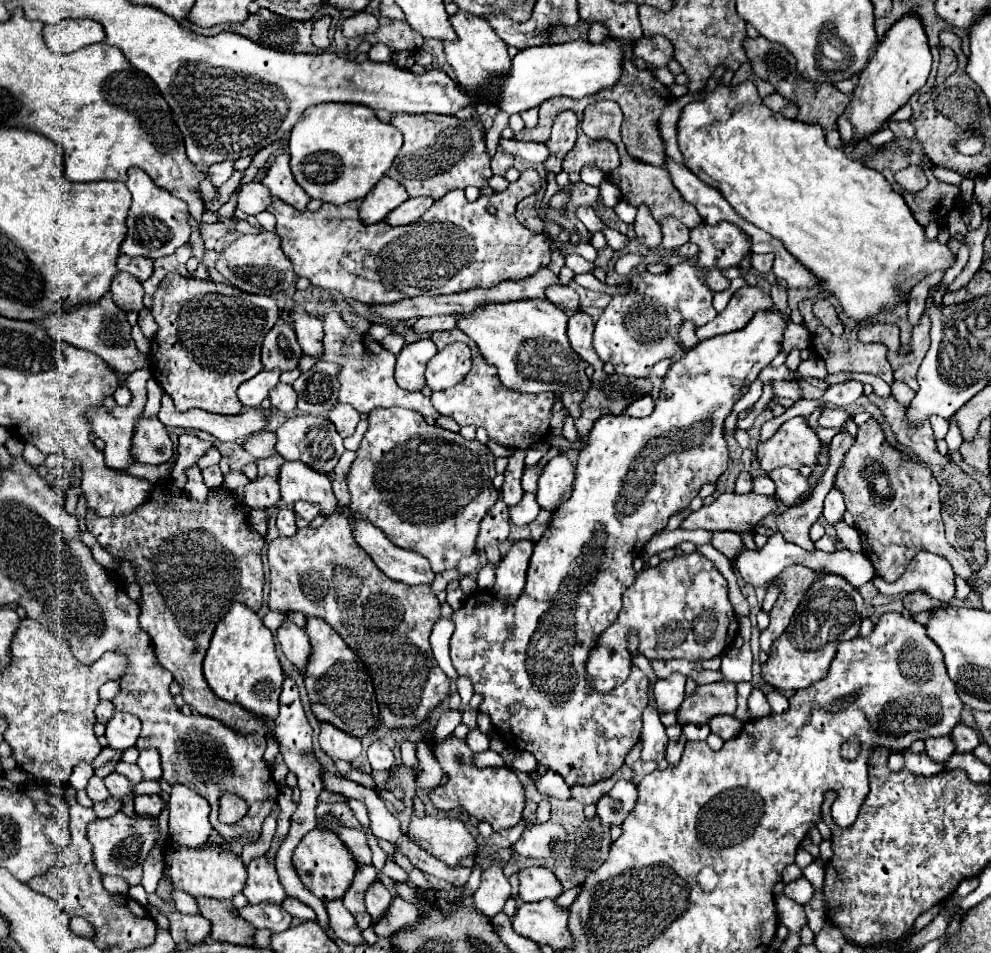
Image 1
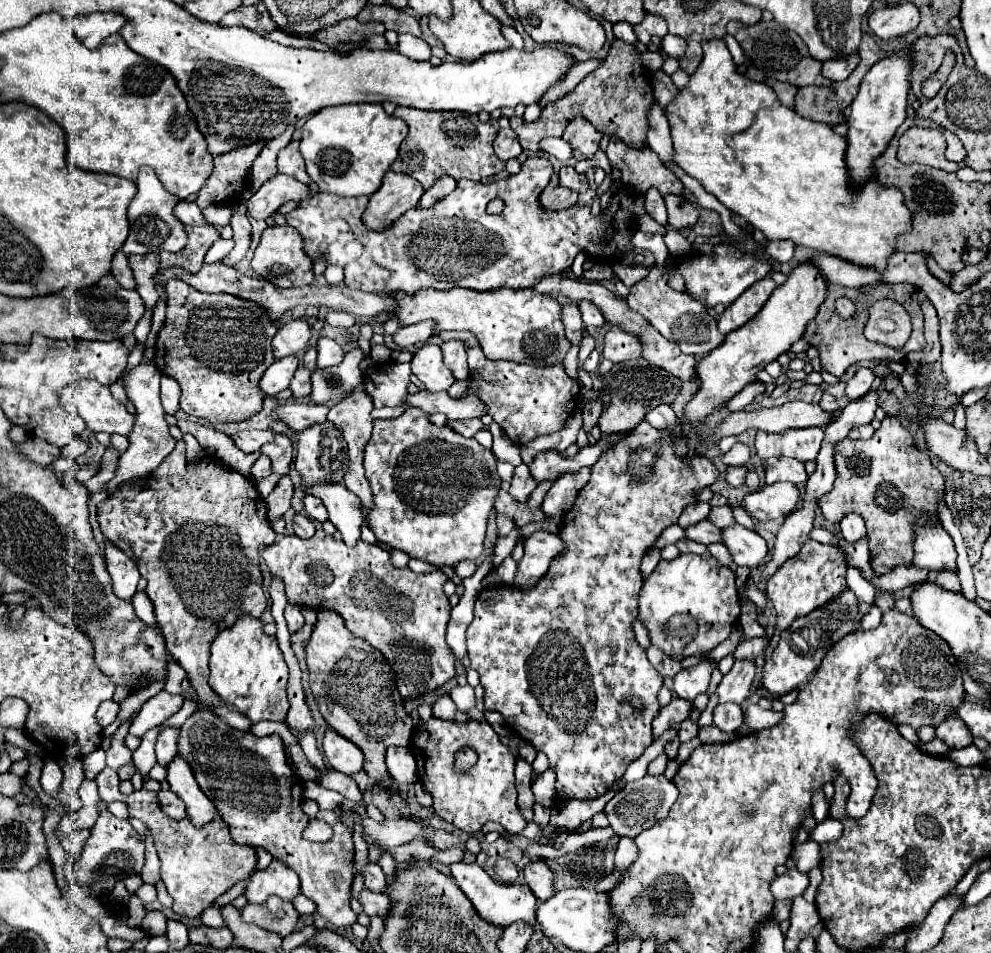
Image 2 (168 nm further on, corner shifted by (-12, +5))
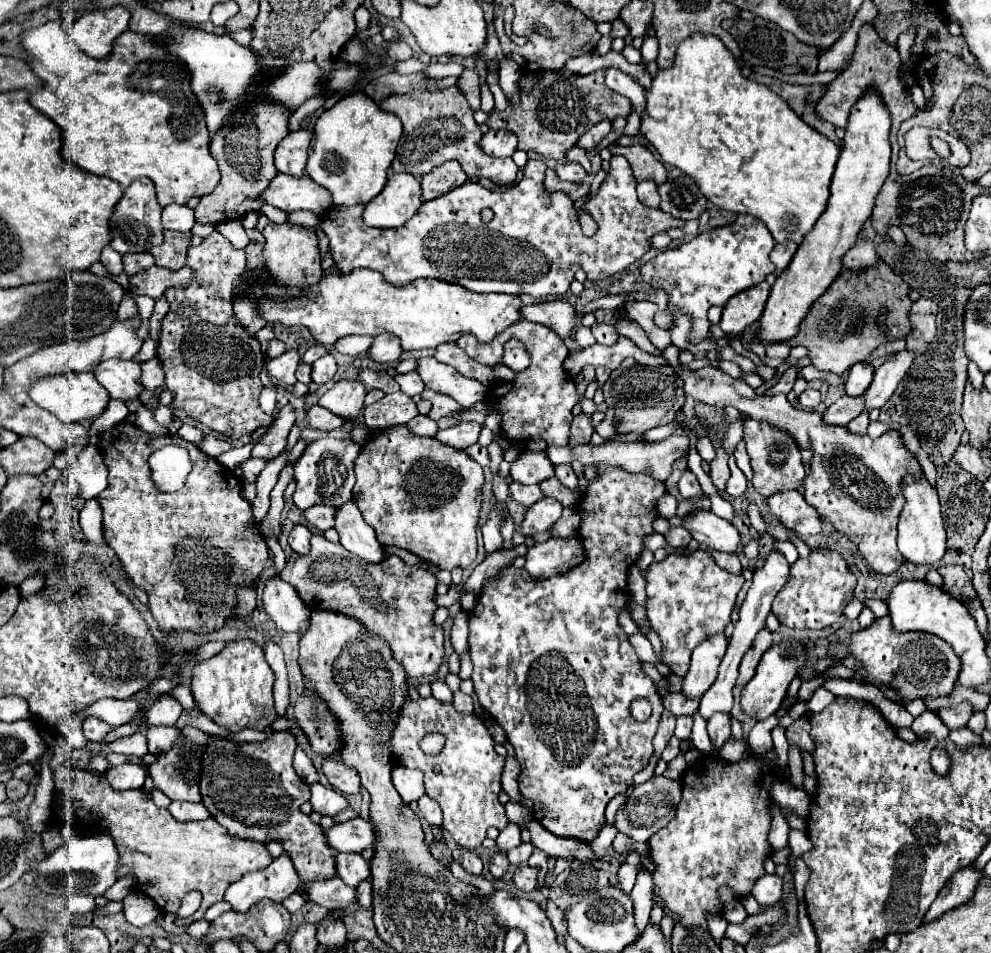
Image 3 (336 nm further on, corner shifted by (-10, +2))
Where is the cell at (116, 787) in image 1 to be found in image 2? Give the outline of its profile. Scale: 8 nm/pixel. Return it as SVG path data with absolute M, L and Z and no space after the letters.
M146 827L145 834L145 864L140 875L145 883L155 885L159 880L161 880L161 862L153 842L151 831L148 827Z

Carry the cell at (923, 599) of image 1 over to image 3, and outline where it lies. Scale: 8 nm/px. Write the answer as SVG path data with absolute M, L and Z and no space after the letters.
M946 564L946 566L940 566L938 572L944 578L944 590L948 594L952 594L952 596L958 596L958 594L974 596L974 588L972 588L968 576L964 574L962 566L958 566L958 564Z

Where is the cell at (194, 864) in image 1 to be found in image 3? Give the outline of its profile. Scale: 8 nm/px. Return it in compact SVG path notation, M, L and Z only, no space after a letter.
M56 768L54 782L58 790L54 810L70 810L86 828L104 828L102 832L110 834L118 846L118 878L134 876L136 890L152 898L160 910L176 914L186 892L198 890L202 894L202 906L198 912L186 920L176 916L174 922L178 926L188 926L190 922L200 920L214 902L224 898L226 888L232 882L240 880L246 872L270 866L274 860L268 854L266 844L230 838L228 830L214 818L202 822L178 822L168 810L146 800L142 790L114 790L104 774Z

